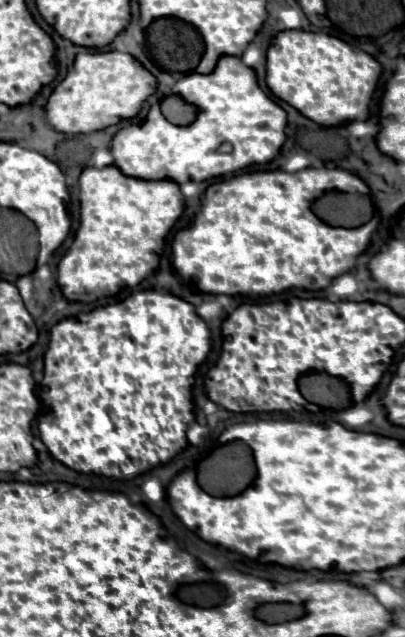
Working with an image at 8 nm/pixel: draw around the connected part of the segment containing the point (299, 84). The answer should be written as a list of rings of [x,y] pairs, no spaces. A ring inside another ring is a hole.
[[[284,30],[266,52],[266,86],[270,92],[322,126],[338,126],[368,118],[368,102],[380,76],[380,64],[366,52],[356,52],[336,36]]]

